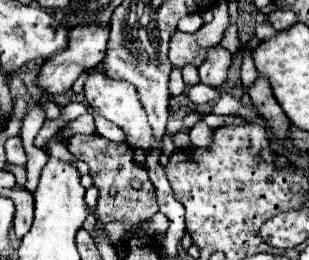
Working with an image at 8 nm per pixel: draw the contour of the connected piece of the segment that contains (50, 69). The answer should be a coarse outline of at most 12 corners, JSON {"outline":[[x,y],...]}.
{"outline":[[108,24],[70,30],[70,44],[44,62],[36,84],[50,96],[104,60]]}

